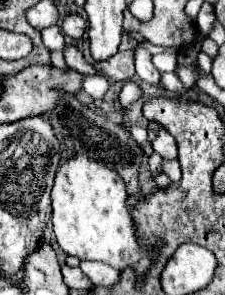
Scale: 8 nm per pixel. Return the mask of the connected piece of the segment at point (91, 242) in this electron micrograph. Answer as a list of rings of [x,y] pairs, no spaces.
[[[75,152],[67,160],[63,160],[57,168],[55,184],[51,190],[51,222],[61,250],[77,256],[79,260],[105,262],[117,270],[133,266],[137,276],[141,278],[153,264],[155,254],[139,246],[133,218],[125,208],[125,198],[125,182],[103,162],[89,158],[85,152]]]

